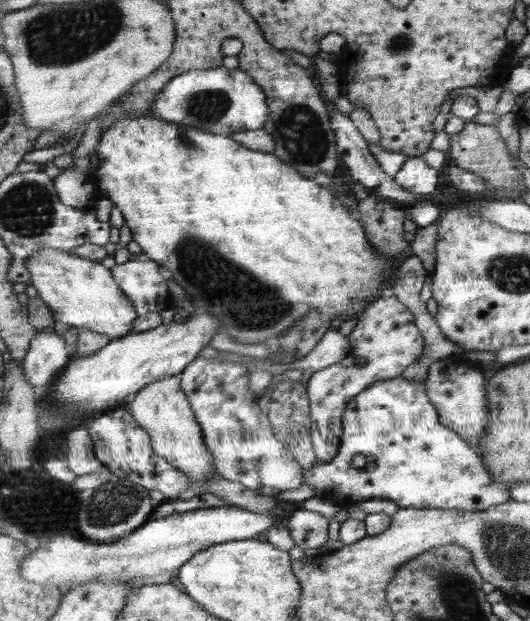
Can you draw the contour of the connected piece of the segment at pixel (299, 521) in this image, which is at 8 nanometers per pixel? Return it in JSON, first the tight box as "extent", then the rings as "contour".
{"extent":[286,509,329,548],"contour":[[[306,509],[295,510],[286,528],[298,548],[320,548],[327,540],[329,519]]]}

